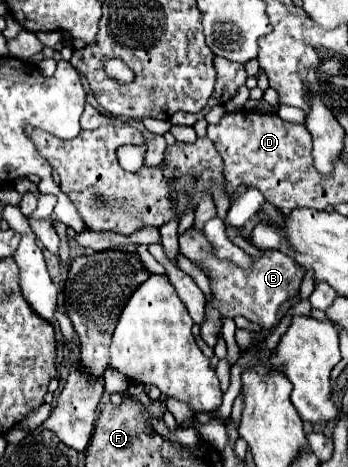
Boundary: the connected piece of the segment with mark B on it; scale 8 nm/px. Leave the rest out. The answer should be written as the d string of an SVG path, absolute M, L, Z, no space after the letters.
M189 228L185 234L179 236L179 248L189 260L201 262L209 270L213 302L207 304L207 318L201 326L201 338L209 348L215 348L217 328L221 326L223 318L243 316L255 322L261 330L273 328L279 322L281 306L299 294L299 286L305 276L305 272L301 272L301 266L283 252L263 252L263 258L255 260L253 272L245 276L241 268L233 268L233 264L221 264L221 260L213 260L213 256L209 256L209 244L205 236L201 236L201 232L193 228Z

